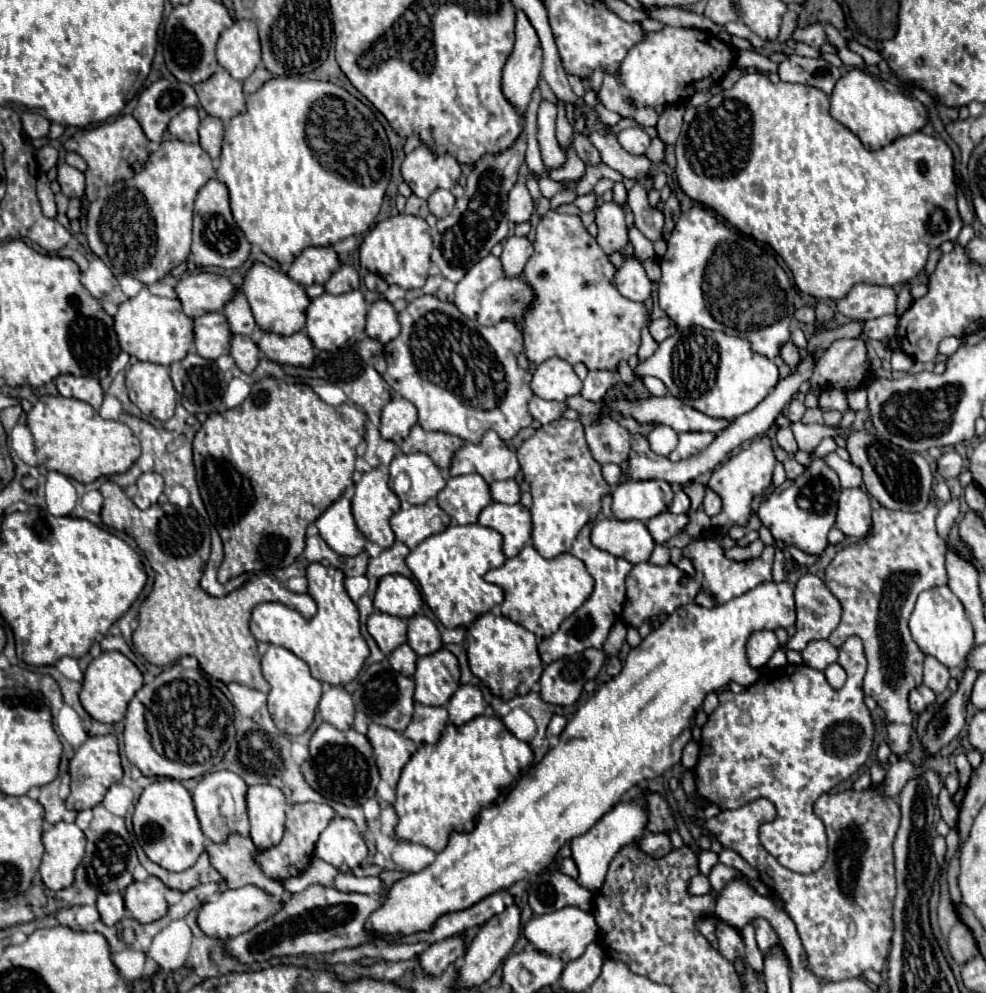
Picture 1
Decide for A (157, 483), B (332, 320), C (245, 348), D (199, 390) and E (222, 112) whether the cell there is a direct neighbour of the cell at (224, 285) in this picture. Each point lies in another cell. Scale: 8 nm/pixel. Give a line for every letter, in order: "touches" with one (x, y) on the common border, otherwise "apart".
A: apart
B: apart
C: apart
D: apart
E: apart

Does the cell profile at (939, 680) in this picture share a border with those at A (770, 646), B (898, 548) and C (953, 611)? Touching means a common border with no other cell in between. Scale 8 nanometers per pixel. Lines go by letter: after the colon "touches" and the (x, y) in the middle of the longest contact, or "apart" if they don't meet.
A: apart
B: touches (922, 669)
C: touches (938, 660)

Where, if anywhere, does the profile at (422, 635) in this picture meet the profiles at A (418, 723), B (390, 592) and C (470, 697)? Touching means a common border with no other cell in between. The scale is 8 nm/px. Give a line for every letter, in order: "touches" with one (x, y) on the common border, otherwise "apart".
A: apart
B: touches (414, 614)
C: apart

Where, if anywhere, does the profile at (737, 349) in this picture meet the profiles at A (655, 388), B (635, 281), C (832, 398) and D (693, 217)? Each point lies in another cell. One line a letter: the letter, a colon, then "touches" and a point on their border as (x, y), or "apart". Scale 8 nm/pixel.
A: touches (659, 380)
B: apart
C: apart
D: touches (730, 335)

